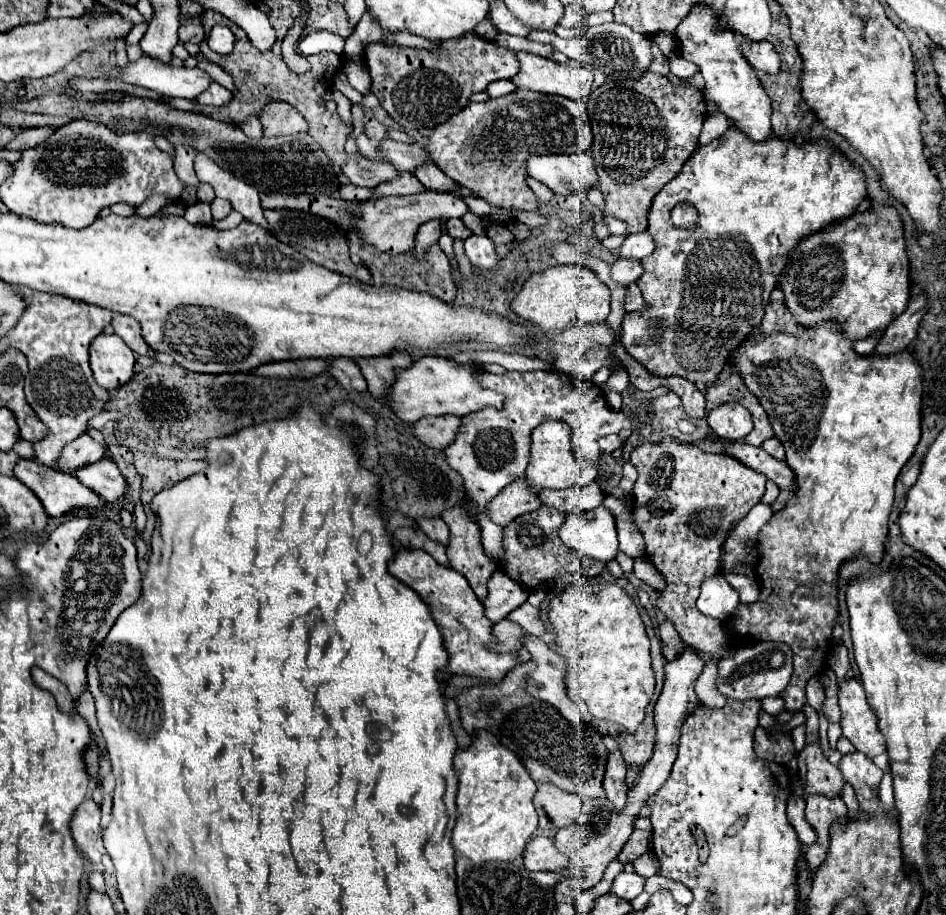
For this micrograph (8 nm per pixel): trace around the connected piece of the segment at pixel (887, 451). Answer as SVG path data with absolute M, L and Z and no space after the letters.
M820 321L816 325L808 325L802 327L798 325L796 335L792 335L790 331L776 331L776 333L760 333L760 335L748 335L740 347L736 347L732 351L732 357L728 359L728 365L732 369L736 369L744 381L744 385L750 389L750 393L754 393L760 401L760 405L764 407L764 411L768 413L768 419L772 423L772 429L776 433L776 437L782 441L784 449L786 449L786 463L790 465L790 469L796 473L796 493L794 497L788 501L788 507L784 507L780 513L776 513L772 517L772 521L764 527L764 533L760 533L760 537L764 537L764 557L760 559L760 565L756 567L758 575L760 575L760 599L754 605L740 605L740 609L736 609L736 615L732 615L724 629L728 633L736 633L742 637L752 637L754 641L782 641L786 645L792 647L794 653L794 673L792 673L792 685L788 685L788 693L784 693L786 699L786 709L788 711L800 711L802 705L806 703L806 695L804 695L804 687L806 681L810 677L814 677L822 663L824 663L824 655L832 637L832 627L836 623L836 615L838 615L838 599L836 599L836 577L838 577L838 567L852 559L854 555L862 553L866 557L870 557L874 563L880 561L882 553L884 553L884 543L886 543L886 535L888 535L888 517L892 513L894 507L894 483L896 477L900 473L900 469L904 467L904 463L912 457L922 429L922 387L924 387L924 369L920 365L920 361L916 359L916 353L910 349L904 349L900 353L888 355L888 357L880 357L880 355L860 355L854 351L854 343L850 339L844 337L844 331L840 329L840 325L836 321Z

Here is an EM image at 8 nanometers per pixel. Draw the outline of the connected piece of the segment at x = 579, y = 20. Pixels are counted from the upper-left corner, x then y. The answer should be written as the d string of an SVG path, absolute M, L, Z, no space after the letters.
M568 5L564 9L564 17L560 19L558 25L562 25L562 27L580 27L580 25L584 25L586 15L588 13L584 13L584 9L580 9L578 5Z

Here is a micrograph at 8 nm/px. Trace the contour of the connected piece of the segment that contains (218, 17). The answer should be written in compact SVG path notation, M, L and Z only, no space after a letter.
M208 9L208 11L204 11L204 15L202 15L202 25L204 25L204 29L208 31L208 27L212 27L214 23L224 23L224 25L228 25L228 27L238 27L238 25L234 25L232 21L228 21L222 13L218 13L218 11L212 11L212 9Z

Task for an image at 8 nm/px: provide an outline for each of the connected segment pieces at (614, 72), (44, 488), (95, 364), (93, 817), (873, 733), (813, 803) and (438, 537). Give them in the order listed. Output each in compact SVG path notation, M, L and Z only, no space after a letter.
M602 23L596 27L590 27L582 37L578 39L560 39L556 37L552 31L546 31L544 43L550 43L556 51L564 53L570 59L582 61L592 65L596 71L602 71L606 75L610 75L612 79L636 79L640 73L646 71L646 67L652 61L652 43L648 37L634 33L628 25L622 23Z
M20 457L18 463L16 463L16 467L14 467L14 475L16 475L28 489L32 489L32 491L36 493L36 497L42 501L42 505L44 505L44 509L48 511L50 517L60 517L60 515L76 509L76 507L94 507L94 509L96 509L96 507L102 507L102 503L104 503L96 493L92 493L92 489L80 485L80 483L76 481L76 477L70 477L70 475L66 475L66 473L54 471L54 469L50 469L50 467L44 467L44 465L40 465L40 463L36 463L34 459L24 459L24 457Z
M98 335L90 345L90 367L100 387L124 385L134 375L134 351L118 335Z
M86 799L74 813L72 819L72 833L76 845L86 853L86 857L92 863L102 861L102 849L100 849L100 805L96 805L92 799Z
M860 679L840 681L838 689L840 711L842 711L842 735L864 753L866 757L876 757L886 751L886 739L880 733L878 715L868 705L868 697Z
M810 795L806 799L806 821L818 831L818 843L828 847L830 845L830 825L832 821L840 821L846 817L846 803L840 795L826 797L826 795Z
M420 519L418 527L426 533L428 539L448 545L448 525L442 519Z

